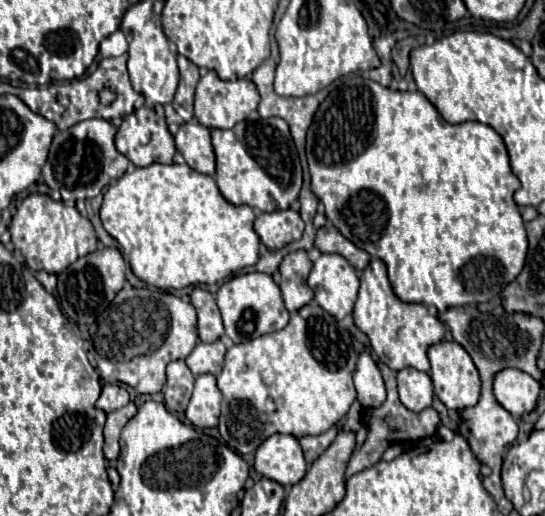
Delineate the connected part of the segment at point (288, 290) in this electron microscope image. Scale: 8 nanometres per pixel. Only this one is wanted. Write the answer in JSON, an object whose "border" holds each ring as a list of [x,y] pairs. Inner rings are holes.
{"border":[[[304,250],[290,252],[280,262],[280,290],[290,314],[298,312],[302,306],[314,300],[314,292],[306,284],[310,270],[312,262]]]}

